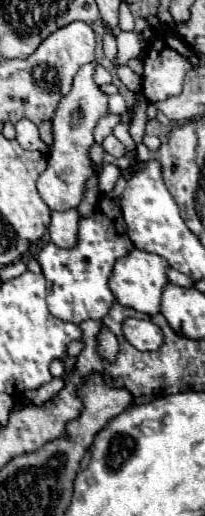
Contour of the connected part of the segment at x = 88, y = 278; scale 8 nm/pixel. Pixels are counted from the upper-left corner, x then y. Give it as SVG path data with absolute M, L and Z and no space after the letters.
M101 198L93 216L79 220L79 242L75 248L63 250L49 242L39 250L37 262L47 278L47 306L53 316L65 322L81 324L85 320L101 320L109 312L113 306L113 296L107 282L111 278L113 264L117 258L123 258L133 250L125 230L127 226L123 224L119 204Z

